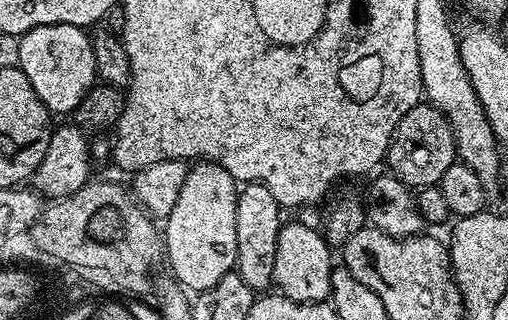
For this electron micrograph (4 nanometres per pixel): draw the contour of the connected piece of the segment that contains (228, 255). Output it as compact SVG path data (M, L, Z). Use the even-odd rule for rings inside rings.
M197 161L190 166L183 185L179 189L179 197L175 197L175 209L163 221L163 242L165 255L172 278L182 287L193 293L211 289L215 281L230 274L237 266L237 246L235 245L235 205L237 204L238 180L227 173L217 163Z

